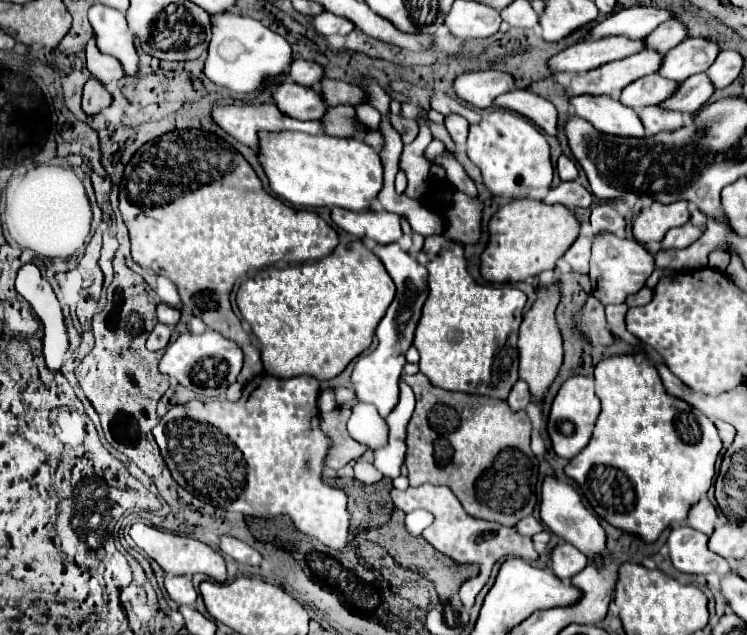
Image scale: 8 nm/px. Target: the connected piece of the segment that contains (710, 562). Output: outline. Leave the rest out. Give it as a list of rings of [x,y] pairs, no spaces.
[[[688,525],[672,527],[668,535],[668,549],[672,565],[682,573],[728,573],[730,565],[724,557],[708,549],[708,537]]]

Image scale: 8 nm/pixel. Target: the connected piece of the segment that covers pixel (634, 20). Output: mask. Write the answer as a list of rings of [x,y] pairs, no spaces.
[[[630,7],[610,13],[604,21],[596,23],[584,39],[606,39],[614,35],[624,35],[628,39],[644,39],[660,23],[668,21],[672,15],[656,7]]]

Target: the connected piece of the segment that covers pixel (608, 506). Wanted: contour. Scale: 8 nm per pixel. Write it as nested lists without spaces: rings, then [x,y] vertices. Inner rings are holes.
[[[632,353],[606,357],[596,365],[594,379],[602,411],[590,443],[564,467],[564,473],[580,485],[596,515],[604,517],[610,525],[636,533],[644,541],[652,543],[670,523],[686,519],[688,507],[692,507],[692,503],[710,489],[722,441],[712,419],[702,413],[698,415],[690,403],[664,389],[656,367],[652,367],[648,359],[638,363]]]

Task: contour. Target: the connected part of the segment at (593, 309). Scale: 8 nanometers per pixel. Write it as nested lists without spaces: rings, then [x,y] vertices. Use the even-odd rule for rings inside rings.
[[[590,297],[584,305],[584,309],[580,311],[578,317],[582,331],[588,335],[588,341],[594,345],[610,345],[612,343],[612,333],[608,329],[606,317],[604,317],[604,305]]]

